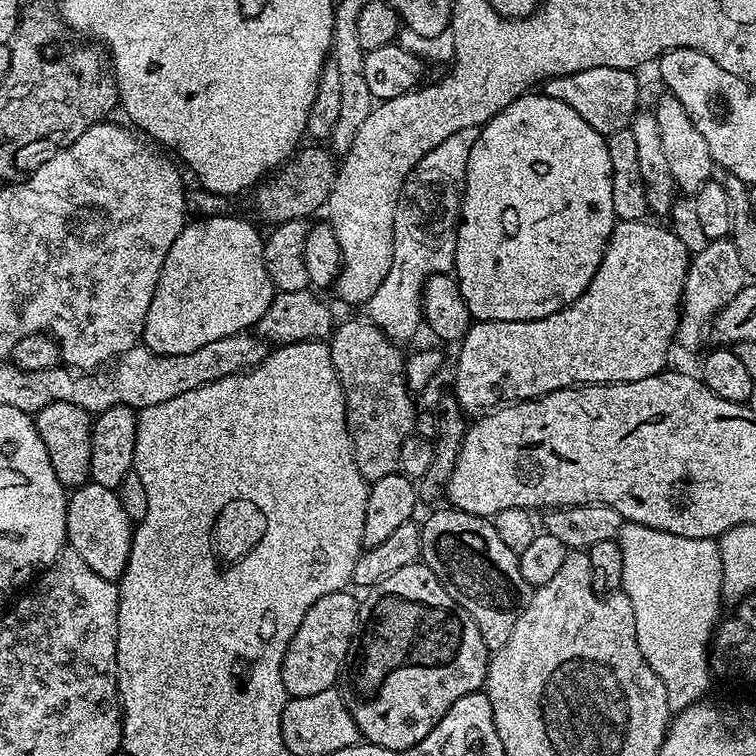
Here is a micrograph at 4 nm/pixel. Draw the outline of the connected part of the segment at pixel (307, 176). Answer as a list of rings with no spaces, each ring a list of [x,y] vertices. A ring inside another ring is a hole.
[[[301,147],[295,154],[289,156],[275,172],[261,180],[251,193],[252,204],[256,207],[257,214],[262,219],[269,220],[269,225],[304,220],[327,205],[330,190],[334,186],[338,160],[327,147],[312,147],[316,148]]]

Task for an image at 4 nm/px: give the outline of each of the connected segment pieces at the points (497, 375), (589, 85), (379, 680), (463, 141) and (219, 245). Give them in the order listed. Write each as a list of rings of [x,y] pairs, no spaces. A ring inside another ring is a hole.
[[[647,219],[616,221],[590,286],[573,304],[544,320],[482,320],[469,326],[468,333],[459,341],[460,353],[456,356],[454,395],[463,413],[476,418],[505,401],[536,400],[554,390],[581,384],[638,382],[665,371],[664,363],[672,344],[674,348],[676,327],[680,325],[690,253],[671,227],[648,223]]]
[[[598,66],[594,70],[578,70],[578,74],[545,80],[542,92],[550,98],[558,98],[558,102],[566,102],[566,106],[578,110],[594,130],[607,134],[629,127],[638,111],[636,103],[640,100],[640,88],[636,85],[636,75],[635,71],[627,68]]]
[[[422,562],[406,565],[400,570],[395,570],[389,576],[380,578],[376,585],[369,587],[363,594],[365,594],[364,600],[362,596],[356,613],[356,634],[352,638],[352,645],[348,647],[344,667],[340,669],[338,691],[344,700],[344,705],[350,710],[361,737],[367,743],[377,744],[386,750],[406,750],[410,746],[422,742],[422,738],[426,738],[426,734],[430,734],[430,730],[434,730],[434,726],[444,717],[446,710],[450,710],[450,706],[454,706],[454,702],[458,702],[458,698],[484,688],[484,679],[488,676],[490,650],[486,646],[486,642],[482,642],[482,634],[478,634],[478,626],[474,626],[474,618],[470,618],[468,611],[457,604],[456,599],[444,588],[444,583],[434,574],[434,570],[430,570]]]
[[[467,128],[466,130],[458,130],[458,134],[450,134],[450,138],[446,138],[446,142],[442,142],[438,146],[434,146],[416,163],[416,168],[408,175],[408,179],[404,181],[404,189],[400,191],[398,198],[398,206],[394,210],[394,258],[390,258],[390,274],[386,274],[386,278],[382,281],[382,286],[378,286],[378,290],[368,299],[366,305],[367,319],[375,324],[377,328],[386,330],[387,335],[393,341],[408,340],[415,334],[419,328],[422,328],[422,293],[426,281],[443,272],[451,273],[456,266],[456,226],[460,222],[460,201],[464,194],[464,183],[466,182],[466,162],[470,158],[470,150],[474,146],[477,129]]]
[[[235,214],[227,216],[206,216],[196,218],[185,223],[184,228],[174,238],[174,246],[170,246],[170,254],[166,254],[166,262],[160,271],[158,286],[154,290],[154,298],[150,302],[150,310],[146,310],[146,322],[144,323],[144,334],[142,337],[143,347],[150,349],[154,354],[159,356],[173,356],[174,354],[190,354],[190,350],[202,350],[202,346],[210,342],[218,342],[218,338],[233,336],[239,332],[248,332],[255,329],[256,324],[266,314],[274,295],[274,289],[270,282],[270,274],[266,274],[266,262],[264,261],[264,241],[265,237],[260,236],[260,232],[248,220],[239,220]]]

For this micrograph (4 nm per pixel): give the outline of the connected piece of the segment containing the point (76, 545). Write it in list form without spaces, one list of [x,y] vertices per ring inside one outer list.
[[[91,482],[80,488],[71,489],[66,510],[67,547],[70,547],[102,578],[119,581],[126,570],[130,558],[130,546],[134,531],[133,521],[129,520],[126,510],[122,510],[119,495],[106,486]]]

